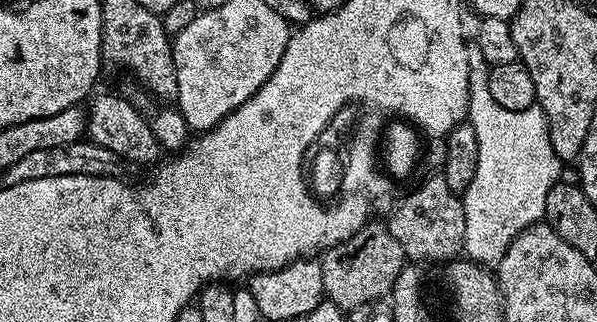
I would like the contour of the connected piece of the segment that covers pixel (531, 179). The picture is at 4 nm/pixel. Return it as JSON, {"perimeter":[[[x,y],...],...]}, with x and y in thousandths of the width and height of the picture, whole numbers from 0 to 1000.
{"perimeter":[[[799,130],[781,140],[787,342],[784,379],[797,404],[804,478],[797,540],[772,612],[777,652],[777,783],[796,823],[827,826],[863,730],[906,686],[915,665],[918,590],[936,568],[935,531],[945,522],[921,425],[921,376],[896,329],[876,348],[829,335],[814,276],[817,202]]]}

